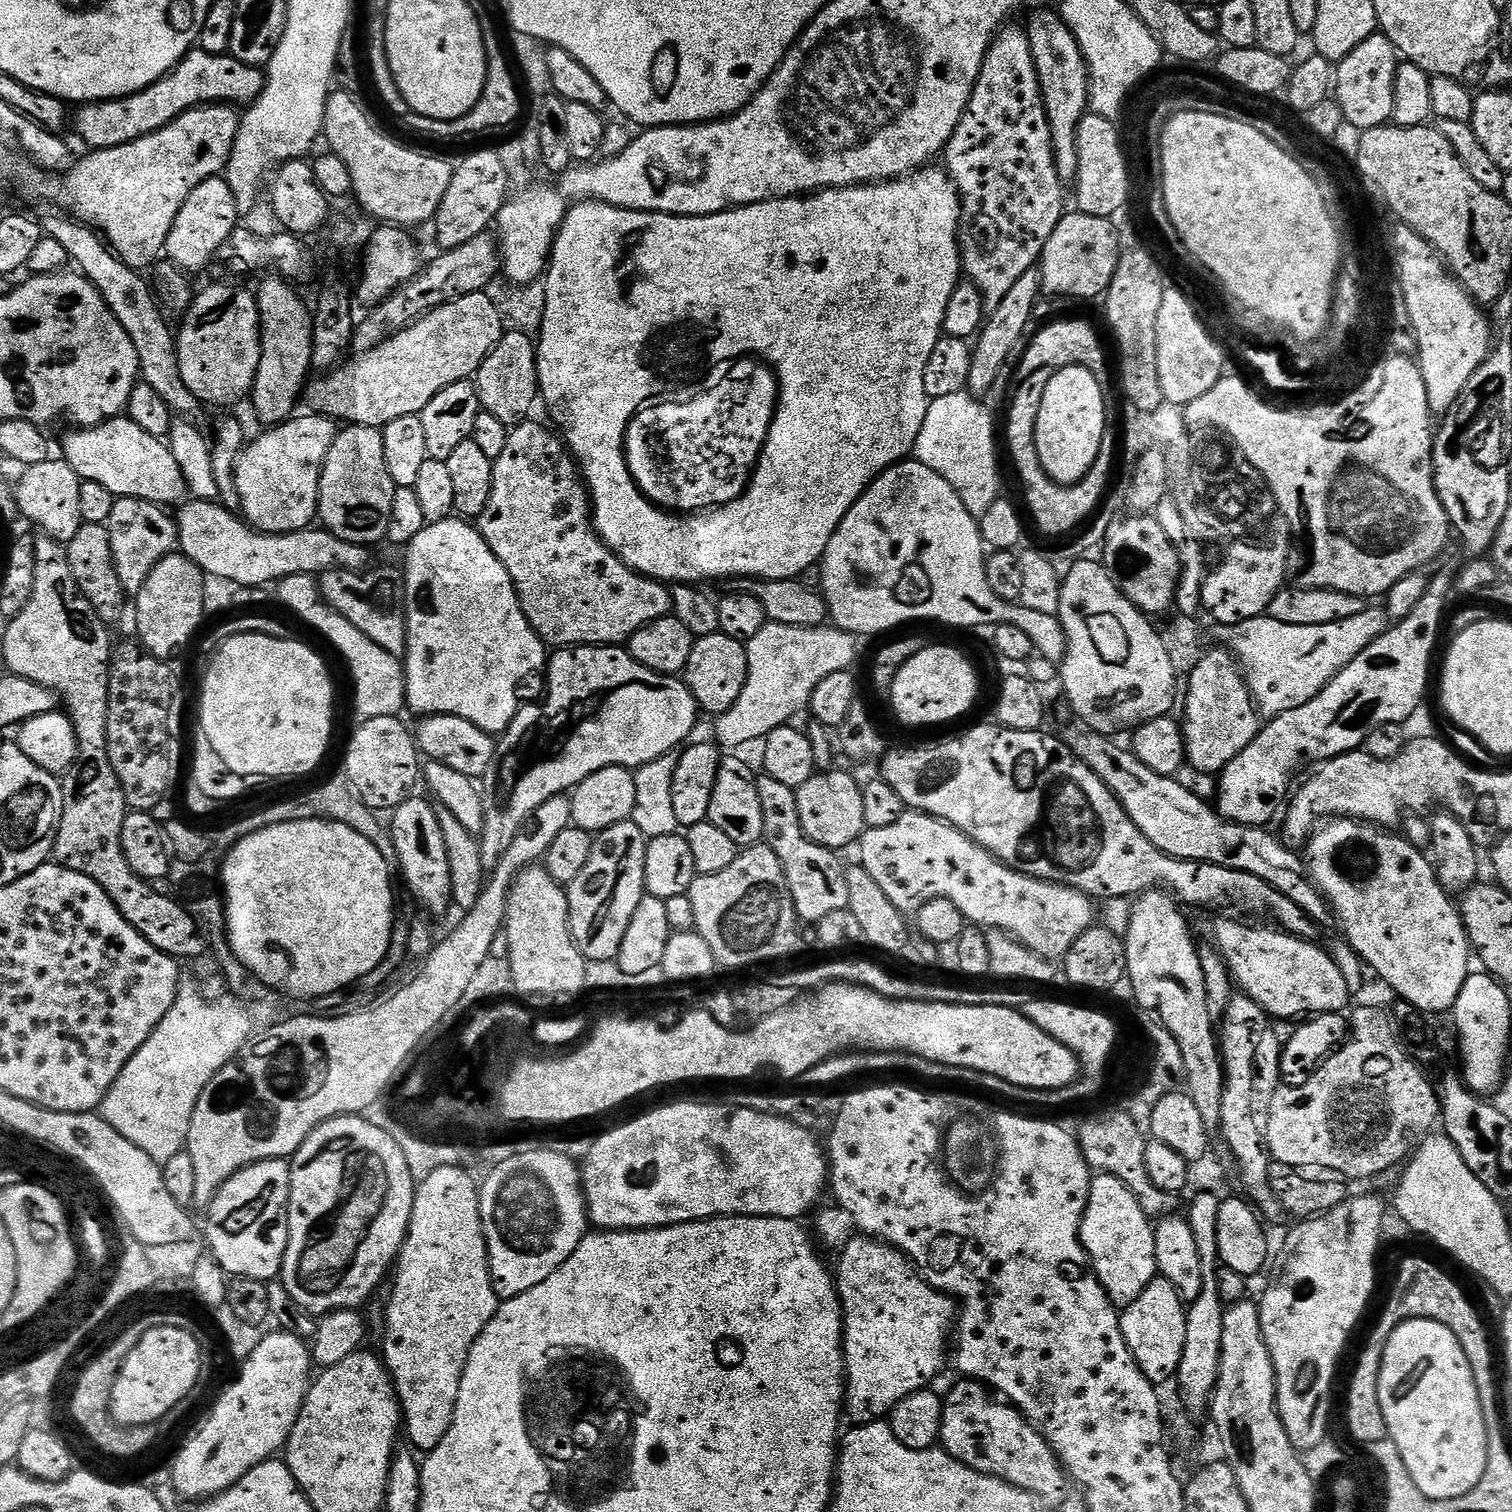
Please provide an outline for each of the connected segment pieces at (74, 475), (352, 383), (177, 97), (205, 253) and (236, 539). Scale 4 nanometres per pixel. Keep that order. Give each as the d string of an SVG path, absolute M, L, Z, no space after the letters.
M49 458L19 473L20 481L14 484L14 495L19 515L51 540L67 546L84 525L80 500L80 475L62 458Z
M485 291L475 292L438 306L374 350L353 355L353 360L345 359L323 377L325 380L313 379L307 385L306 400L308 396L313 413L348 426L361 424L382 430L394 418L419 416L430 398L446 386L472 380L504 334L496 306Z
M193 50L178 62L176 68L141 92L117 100L102 100L98 104L79 105L74 112L74 132L76 128L77 134L92 150L126 146L126 142L134 142L138 138L146 138L146 134L162 130L191 108L200 108L204 104L247 106L262 94L264 77L261 69L246 66L231 54L219 56Z
M212 176L202 182L202 186L198 186L198 190L194 190L194 194L190 194L190 198L186 198L186 202L178 210L178 218L174 218L174 226L164 247L167 259L188 274L194 274L199 268L200 271L207 269L218 246L222 246L222 242L230 238L240 219L227 179Z
M189 499L179 505L180 513L174 516L179 551L191 559L205 577L214 575L242 588L263 588L291 576L312 578L335 568L361 573L373 563L368 553L371 551L365 545L346 542L323 527L309 526L301 532L283 532L275 536L273 532L256 531L235 511L232 513L222 505L215 500Z

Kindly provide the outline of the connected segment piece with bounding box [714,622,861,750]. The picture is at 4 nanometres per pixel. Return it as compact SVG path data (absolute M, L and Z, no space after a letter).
M765 624L752 640L747 641L748 677L738 702L730 710L719 713L716 720L717 745L736 750L736 740L743 736L763 738L775 728L783 728L800 711L812 703L818 682L830 674L849 671L860 652L861 641L853 634L835 626L803 628L785 624Z

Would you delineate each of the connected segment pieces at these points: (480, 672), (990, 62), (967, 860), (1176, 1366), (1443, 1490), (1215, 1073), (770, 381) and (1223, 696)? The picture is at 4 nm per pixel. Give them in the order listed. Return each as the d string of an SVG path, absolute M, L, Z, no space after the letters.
M449 518L433 524L427 523L422 530L422 534L418 534L418 538L414 538L406 546L405 552L408 553L404 556L404 568L402 567L404 617L406 618L406 630L408 631L402 657L404 695L407 707L409 709L413 708L418 714L417 717L457 716L458 718L466 718L466 722L474 722L474 726L478 726L487 732L503 734L510 726L512 719L518 714L521 704L531 701L535 697L532 696L535 692L540 694L545 691L546 652L544 656L544 651L546 651L546 645L539 634L532 629L532 623L526 618L516 593L516 587L506 570L506 566L502 566L502 562L496 557L494 550L490 550L490 546L486 546L479 527L472 525L471 528L468 524L471 523L464 518Z
M1015 22L1009 23L1001 31L1000 35L993 40L982 64L982 70L978 74L978 82L974 86L970 102L966 106L954 134L948 140L948 147L942 153L942 160L945 160L943 163L946 165L946 171L960 191L960 230L958 235L960 237L962 272L967 279L971 280L974 286L978 286L980 297L984 299L985 309L991 310L998 306L998 302L1002 302L1002 298L1006 298L1006 293L1018 282L1018 278L1022 278L1022 274L1026 274L1026 270L1039 265L1040 256L1044 253L1046 242L1050 238L1050 234L1054 234L1054 226L1058 226L1058 222L1064 217L1066 211L1066 205L1064 205L1064 188L1066 188L1066 184L1065 181L1060 179L1058 166L1054 160L1054 146L1050 134L1050 122L1042 98L1042 86L1038 82L1038 70L1034 66L1028 33L1021 25L1019 28Z
M905 810L891 826L865 828L859 848L858 863L900 912L916 914L931 900L952 900L969 925L1007 932L1053 962L1064 957L1098 916L1093 897L1085 892L1027 876L975 844L953 824L926 812Z
M1162 1278L1154 1279L1132 1305L1123 1309L1120 1325L1134 1362L1146 1374L1151 1384L1163 1386L1167 1380L1175 1381L1180 1371L1182 1354L1186 1350L1186 1318L1184 1299Z
M1407 1320L1390 1334L1384 1347L1378 1378L1378 1402L1388 1427L1386 1436L1396 1443L1399 1463L1414 1478L1414 1486L1431 1500L1462 1498L1482 1478L1488 1461L1488 1427L1484 1421L1474 1370L1452 1331L1442 1322Z
M1153 890L1135 897L1130 914L1130 930L1123 937L1128 974L1126 979L1133 983L1135 1003L1146 1011L1155 1010L1161 1015L1166 1027L1177 1039L1186 1070L1186 1091L1202 1118L1222 1118L1222 1094L1224 1093L1224 1062L1218 1047L1218 1032L1214 1027L1207 1006L1206 981L1199 962L1198 940L1188 929L1188 920L1183 916L1181 905L1175 896L1164 890Z
M742 358L711 395L701 391L693 400L641 409L624 439L634 482L653 504L676 514L696 514L738 499L760 460L778 396L779 384L767 363Z
M1227 647L1205 651L1189 678L1190 694L1182 712L1184 755L1187 763L1198 771L1220 774L1259 734L1262 717L1248 688L1248 681Z

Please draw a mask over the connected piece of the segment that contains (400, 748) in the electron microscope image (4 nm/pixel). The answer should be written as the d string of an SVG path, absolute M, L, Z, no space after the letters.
M400 716L363 721L359 725L361 728L353 734L348 753L344 756L342 772L348 777L353 792L366 802L366 806L375 808L380 814L394 810L413 795L415 788L412 787L422 776L422 753L416 747L415 735L402 721Z

